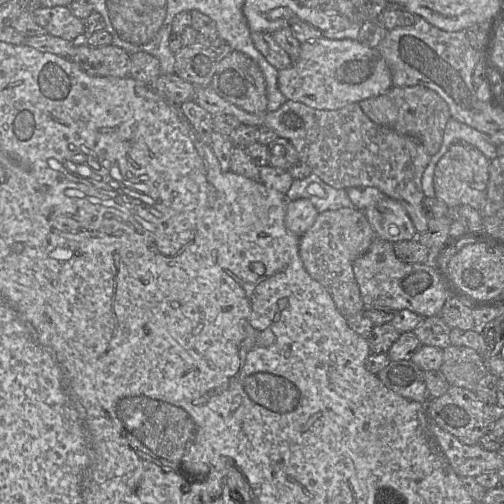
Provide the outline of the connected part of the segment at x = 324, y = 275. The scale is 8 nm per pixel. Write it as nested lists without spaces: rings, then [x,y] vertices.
[[[356,207],[318,213],[313,225],[300,237],[299,254],[304,268],[330,293],[337,309],[346,318],[364,309],[353,263],[369,250],[375,238],[377,235],[364,212]]]

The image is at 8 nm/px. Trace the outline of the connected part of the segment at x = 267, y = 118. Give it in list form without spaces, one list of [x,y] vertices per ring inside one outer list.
[[[194,86],[194,99],[199,106],[215,116],[227,114],[234,116],[242,124],[255,127],[266,126],[276,132],[278,137],[287,139],[296,149],[298,159],[306,163],[312,173],[328,185],[337,189],[351,187],[376,187],[385,196],[400,202],[406,209],[418,233],[428,229],[429,218],[423,209],[425,195],[422,190],[422,176],[431,156],[416,138],[400,134],[390,128],[373,123],[361,110],[358,103],[349,104],[337,110],[318,110],[300,102],[287,100],[278,110],[262,114],[248,113],[220,97],[211,86]]]

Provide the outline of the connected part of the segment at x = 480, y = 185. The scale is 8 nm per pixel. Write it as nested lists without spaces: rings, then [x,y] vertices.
[[[454,143],[438,161],[434,170],[434,190],[438,199],[450,206],[469,205],[481,211],[485,205],[490,176],[490,159],[467,143]]]

